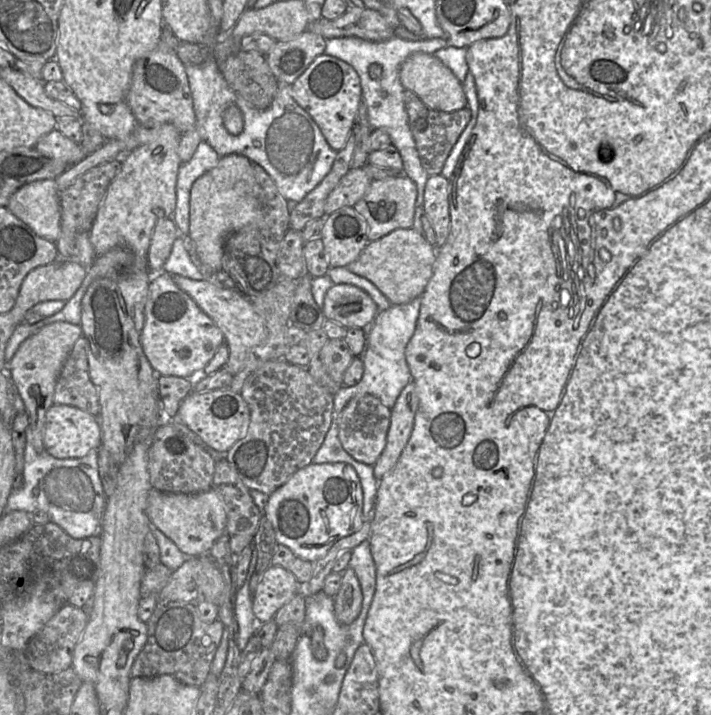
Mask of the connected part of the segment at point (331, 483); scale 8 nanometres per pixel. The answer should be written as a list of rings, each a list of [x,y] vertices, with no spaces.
[[[311,462],[268,496],[263,515],[271,523],[279,545],[314,563],[324,557],[335,542],[353,534],[365,522],[371,522],[368,511],[359,477],[351,465]]]

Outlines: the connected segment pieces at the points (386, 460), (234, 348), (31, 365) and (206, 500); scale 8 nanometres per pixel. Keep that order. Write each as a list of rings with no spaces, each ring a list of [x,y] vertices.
[[[409,383],[391,409],[386,445],[373,465],[373,473],[378,481],[392,470],[406,447],[413,430],[418,405],[419,397],[416,387],[414,383]]]
[[[172,275],[176,285],[187,293],[221,329],[225,344],[229,349],[229,357],[224,369],[232,376],[236,375],[248,356],[254,354],[267,337],[267,328],[263,317],[257,312],[253,304],[236,290],[224,289],[206,280],[193,280],[181,275]]]
[[[65,321],[50,323],[28,337],[18,348],[7,364],[7,372],[24,410],[29,418],[26,429],[26,443],[30,443],[36,452],[44,450],[43,434],[46,413],[54,404],[54,392],[63,365],[75,342],[82,336],[80,325]]]
[[[151,489],[146,513],[151,525],[171,539],[187,557],[207,555],[227,521],[223,501],[211,489],[197,494],[172,494]]]

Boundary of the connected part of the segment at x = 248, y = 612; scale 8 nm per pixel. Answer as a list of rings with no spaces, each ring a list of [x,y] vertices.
[[[250,577],[234,593],[234,611],[238,624],[236,633],[236,645],[240,651],[243,651],[248,644],[249,639],[254,635],[259,623],[252,610]]]

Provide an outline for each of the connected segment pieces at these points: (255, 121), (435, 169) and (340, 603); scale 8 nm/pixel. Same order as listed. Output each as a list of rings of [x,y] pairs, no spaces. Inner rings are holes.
[[[214,56],[200,65],[187,65],[185,68],[196,129],[202,141],[207,142],[220,157],[239,154],[259,164],[288,201],[300,202],[329,173],[337,151],[327,143],[313,118],[290,96],[289,84],[279,81],[272,105],[265,111],[259,111],[229,88]],[[231,105],[236,105],[243,115],[244,129],[239,135],[230,134],[223,125],[223,112]]]
[[[407,89],[403,92],[403,100],[423,168],[429,176],[441,174],[448,156],[471,119],[470,109],[466,107],[455,112],[433,110],[427,107],[415,93]]]
[[[348,567],[342,572],[341,586],[333,597],[338,622],[351,624],[362,609],[363,593],[355,572]]]

